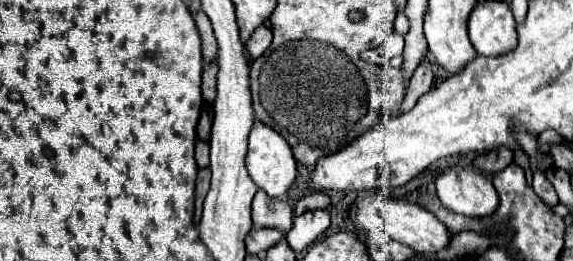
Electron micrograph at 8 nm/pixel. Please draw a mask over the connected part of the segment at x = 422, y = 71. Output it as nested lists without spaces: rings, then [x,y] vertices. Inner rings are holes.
[[[419,65],[409,81],[409,87],[407,87],[407,93],[405,93],[405,99],[401,101],[399,105],[399,113],[407,113],[421,95],[425,95],[429,89],[431,89],[431,83],[433,83],[433,73],[429,67],[425,65]]]

